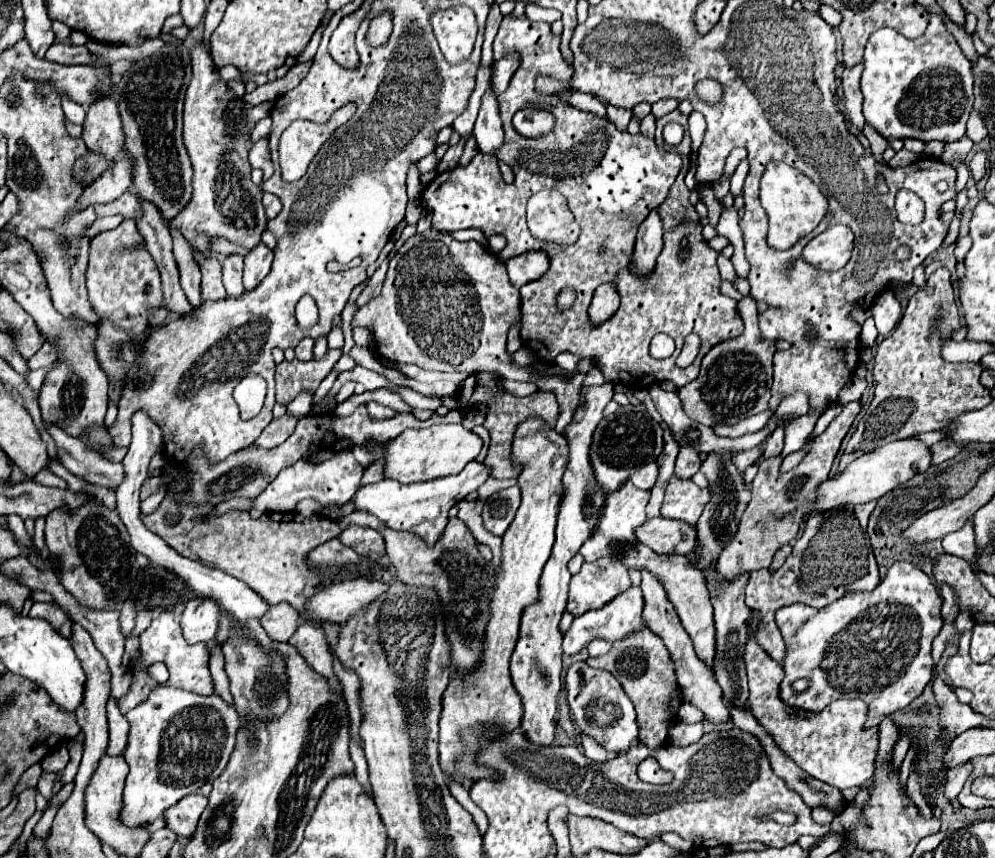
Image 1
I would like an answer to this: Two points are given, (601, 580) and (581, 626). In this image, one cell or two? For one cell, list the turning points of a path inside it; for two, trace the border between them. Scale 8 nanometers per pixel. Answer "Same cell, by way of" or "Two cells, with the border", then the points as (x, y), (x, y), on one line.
Two cells, with the border (573, 617), (581, 616), (590, 610), (603, 608), (608, 602), (611, 602), (611, 599), (617, 598), (618, 594), (629, 590), (633, 586)

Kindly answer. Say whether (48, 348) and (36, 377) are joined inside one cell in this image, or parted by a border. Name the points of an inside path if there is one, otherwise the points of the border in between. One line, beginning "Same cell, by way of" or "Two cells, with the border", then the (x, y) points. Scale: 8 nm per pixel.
Two cells, with the border (31, 371), (37, 370), (38, 368), (45, 368), (55, 363)

